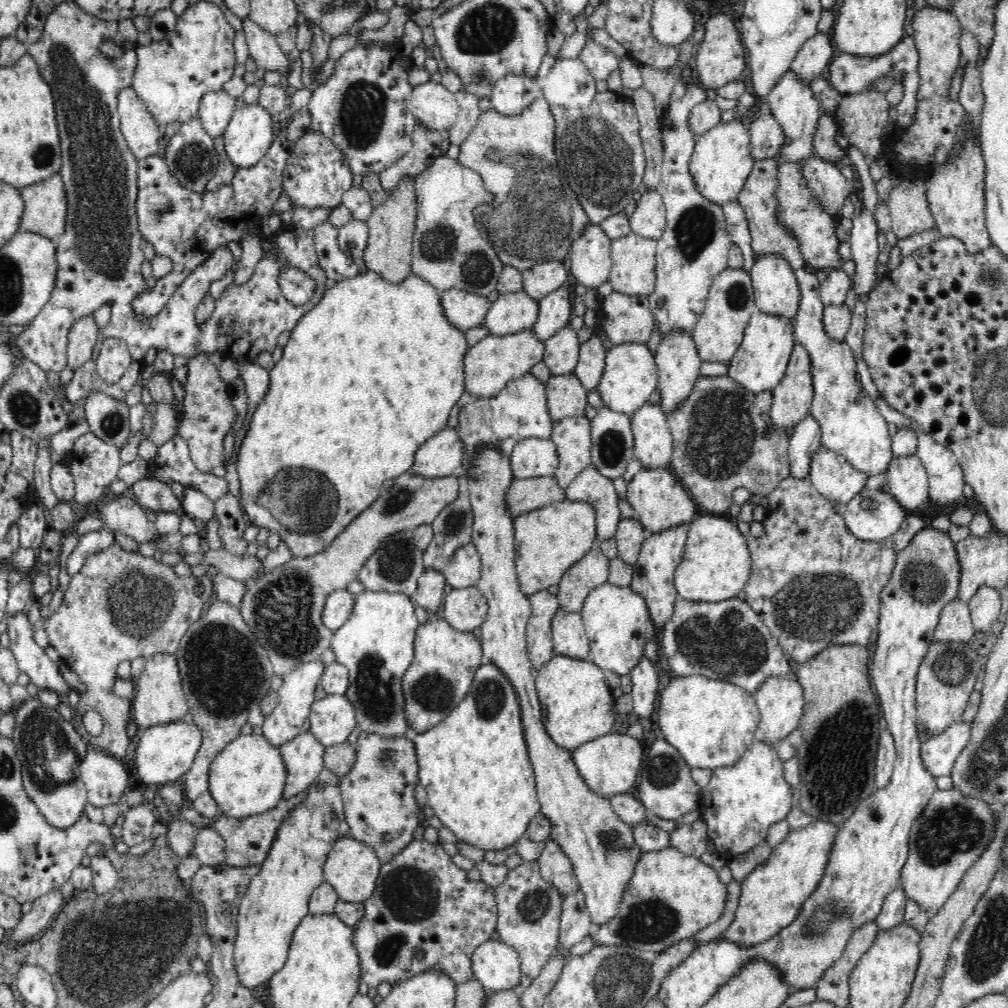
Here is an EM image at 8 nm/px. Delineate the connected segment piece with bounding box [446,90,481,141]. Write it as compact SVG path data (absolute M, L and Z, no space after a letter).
M466 90L454 93L457 100L457 116L453 124L446 130L452 141L466 138L470 130L477 123L481 111L478 107L479 97Z

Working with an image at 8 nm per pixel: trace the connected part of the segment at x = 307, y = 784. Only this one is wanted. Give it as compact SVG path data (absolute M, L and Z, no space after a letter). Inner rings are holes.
M300 733L298 737L279 747L282 761L286 764L284 800L293 798L310 789L325 768L326 747L312 733Z

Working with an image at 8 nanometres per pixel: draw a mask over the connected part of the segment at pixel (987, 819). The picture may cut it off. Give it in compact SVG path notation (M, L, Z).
M937 789L933 793L922 815L910 829L909 851L900 876L900 888L908 899L912 898L916 904L920 904L920 908L926 910L929 915L935 914L942 908L948 897L958 890L964 874L993 841L996 825L995 809L996 806L988 805L982 798L966 796L956 789Z

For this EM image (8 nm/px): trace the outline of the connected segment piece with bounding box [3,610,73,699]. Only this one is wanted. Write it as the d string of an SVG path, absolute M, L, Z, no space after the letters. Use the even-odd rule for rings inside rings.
M26 611L3 616L9 636L9 649L15 656L18 668L31 678L37 687L51 688L63 699L73 689L68 685L59 671L56 661L46 655L45 648L40 647L35 637L40 634L37 625L28 619Z

